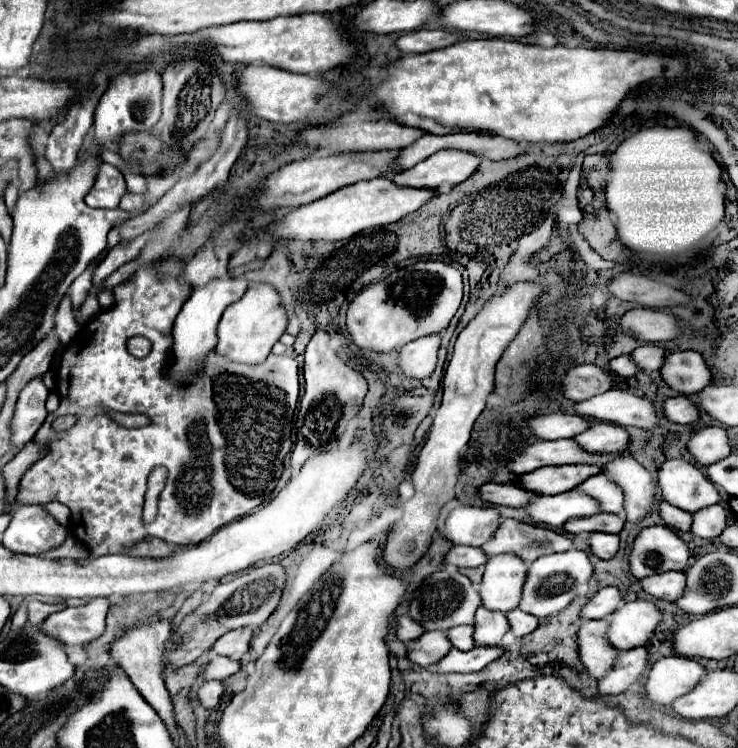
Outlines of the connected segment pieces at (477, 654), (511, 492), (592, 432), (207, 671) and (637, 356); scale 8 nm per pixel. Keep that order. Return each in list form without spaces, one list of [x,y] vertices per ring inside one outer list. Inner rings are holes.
[[[473,647],[469,651],[451,649],[429,669],[435,673],[475,673],[503,655],[501,647]]]
[[[485,483],[479,487],[479,493],[477,493],[479,499],[483,499],[485,503],[491,503],[491,505],[507,505],[507,507],[525,507],[533,497],[535,493],[531,491],[525,491],[521,487],[517,487],[515,483],[505,483],[505,485],[499,485],[499,483]]]
[[[595,423],[573,439],[575,439],[575,443],[579,443],[583,447],[583,451],[591,451],[597,455],[625,451],[627,443],[629,443],[627,431],[613,423]]]
[[[213,657],[203,669],[203,679],[205,681],[213,681],[213,679],[223,681],[223,679],[231,677],[237,671],[239,671],[237,661],[231,661],[231,659],[225,659],[225,657]]]
[[[641,345],[631,353],[631,359],[635,361],[635,365],[639,365],[641,371],[657,371],[663,365],[665,355],[667,353],[661,347]]]

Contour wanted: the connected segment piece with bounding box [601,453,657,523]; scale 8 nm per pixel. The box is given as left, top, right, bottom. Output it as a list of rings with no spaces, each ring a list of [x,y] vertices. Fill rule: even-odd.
[[[617,453],[615,459],[605,463],[601,473],[605,473],[611,481],[615,481],[615,485],[621,487],[625,495],[623,509],[627,521],[635,523],[643,519],[653,503],[653,495],[657,489],[651,473],[643,465],[639,465],[631,455],[625,453]]]

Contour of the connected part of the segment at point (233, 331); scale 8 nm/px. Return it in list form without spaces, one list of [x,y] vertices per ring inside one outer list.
[[[255,283],[245,291],[245,295],[239,301],[235,301],[235,305],[225,309],[221,323],[217,327],[219,343],[215,351],[223,357],[229,357],[235,363],[247,363],[247,365],[263,363],[271,353],[275,341],[279,341],[281,333],[285,333],[285,325],[287,325],[287,315],[285,309],[281,307],[279,293],[267,283]]]

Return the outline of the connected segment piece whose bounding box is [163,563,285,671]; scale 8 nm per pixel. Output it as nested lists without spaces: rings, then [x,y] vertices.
[[[267,563],[249,569],[247,573],[235,577],[229,583],[219,583],[211,599],[201,603],[195,611],[191,611],[171,633],[165,645],[165,669],[177,671],[201,657],[223,633],[239,627],[259,627],[267,621],[267,617],[273,613],[277,607],[281,593],[283,593],[283,583],[285,583],[285,571],[279,563]]]

